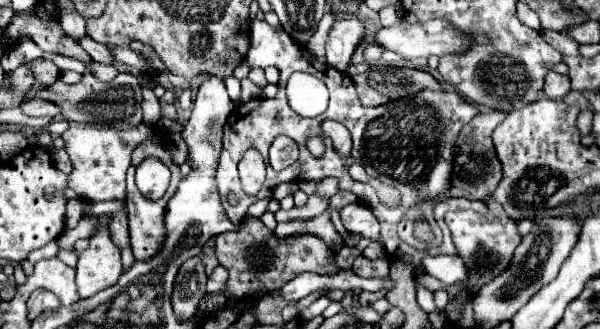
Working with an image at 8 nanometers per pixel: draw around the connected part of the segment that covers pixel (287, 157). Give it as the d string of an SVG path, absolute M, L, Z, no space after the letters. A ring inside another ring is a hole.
M279 136L269 148L269 164L275 172L287 168L297 160L297 144L287 136Z

